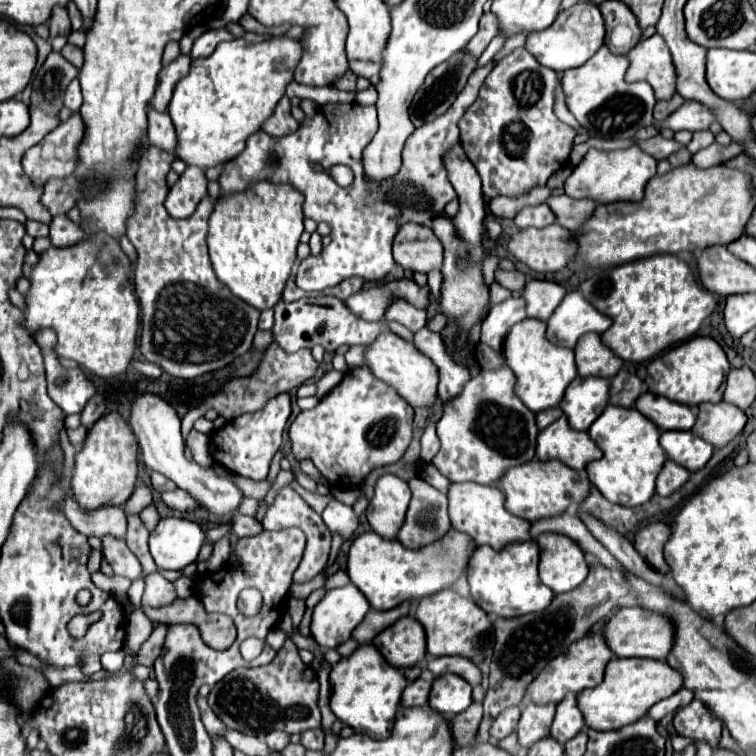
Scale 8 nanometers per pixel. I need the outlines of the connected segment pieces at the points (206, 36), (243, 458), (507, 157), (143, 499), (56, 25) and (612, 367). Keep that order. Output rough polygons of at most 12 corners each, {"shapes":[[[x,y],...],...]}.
{"shapes":[[[225,29],[203,33],[193,43],[191,59],[209,57],[221,41],[233,39]],[[287,393],[215,429],[209,453],[261,481],[291,415]],[[525,47],[459,121],[483,195],[561,169],[577,133],[553,111],[559,75]],[[145,485],[123,505],[125,515],[139,515],[151,503]],[[65,7],[53,9],[51,37],[67,37],[71,23]],[[587,333],[575,345],[581,377],[613,377],[623,361]]]}

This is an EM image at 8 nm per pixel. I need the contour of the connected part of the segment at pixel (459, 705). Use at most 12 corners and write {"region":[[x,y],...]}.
{"region":[[437,677],[429,705],[441,715],[471,705],[471,685],[457,677]]}

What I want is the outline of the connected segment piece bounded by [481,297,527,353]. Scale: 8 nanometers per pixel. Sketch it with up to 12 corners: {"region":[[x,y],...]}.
{"region":[[523,297],[495,305],[481,343],[501,353],[509,329],[527,317]]}

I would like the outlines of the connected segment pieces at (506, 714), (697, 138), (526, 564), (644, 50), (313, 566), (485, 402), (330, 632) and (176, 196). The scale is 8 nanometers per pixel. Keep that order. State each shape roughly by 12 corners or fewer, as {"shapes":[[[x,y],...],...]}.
{"shapes":[[[509,707],[493,721],[491,741],[505,739],[517,729],[519,707]],[[699,131],[685,147],[689,153],[713,143],[711,131]],[[537,541],[477,547],[471,597],[485,613],[547,609]],[[661,35],[629,53],[627,81],[675,93],[675,65]],[[283,487],[261,523],[267,531],[299,527],[305,555],[293,583],[325,567],[331,533],[291,487]],[[507,365],[445,403],[433,463],[495,485],[535,457],[535,413]],[[353,585],[331,589],[313,609],[323,649],[351,639],[369,611]],[[187,167],[165,209],[187,219],[207,195],[201,169]]]}

